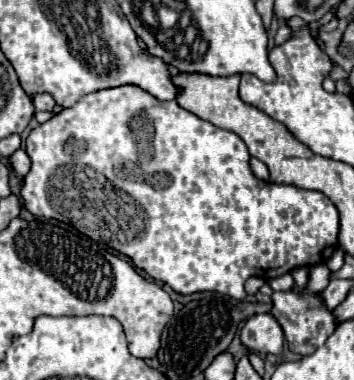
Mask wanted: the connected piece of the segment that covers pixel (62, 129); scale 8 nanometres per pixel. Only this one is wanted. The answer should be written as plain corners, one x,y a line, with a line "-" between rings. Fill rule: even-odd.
132,84
104,88
104,90
96,90
96,92
82,96
72,108
64,108
62,112
54,114
48,122
44,122
36,130
32,130
26,138
26,152
32,160
32,168
24,176
24,182
20,188
20,198
22,198
24,208
30,214
54,218
54,220
74,226
78,232
86,234
88,238
92,238
96,242
104,242
106,246
114,248
116,252
128,256
148,276
168,284
172,290
176,290
180,294
210,290
210,292
220,292
220,294
232,296
236,300
242,300
246,296
244,282
250,276
260,276
264,280
270,280
270,278
282,276
298,266
312,266
312,264
326,262
338,244
338,210
330,202
328,196
324,196
322,192
304,190
304,188
298,188
292,184
274,184
274,182
258,180
250,170
250,152
238,134
234,134
230,130
216,128
208,120
202,120
196,114
180,108
174,100
168,100
168,102
156,100
152,94
148,94
146,90
132,86

